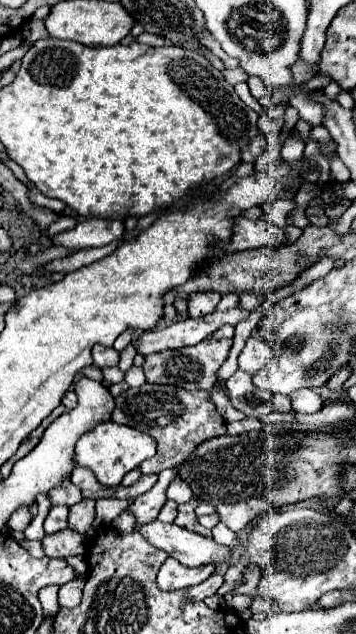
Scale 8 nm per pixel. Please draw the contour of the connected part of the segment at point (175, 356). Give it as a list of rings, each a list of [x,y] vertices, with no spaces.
[[[207,338],[195,346],[177,348],[177,350],[163,350],[163,352],[151,354],[151,356],[147,356],[147,362],[143,366],[147,382],[171,384],[171,386],[179,386],[179,388],[187,388],[187,390],[211,390],[215,384],[215,374],[217,374],[219,366],[225,362],[231,344],[233,344],[231,340]]]

